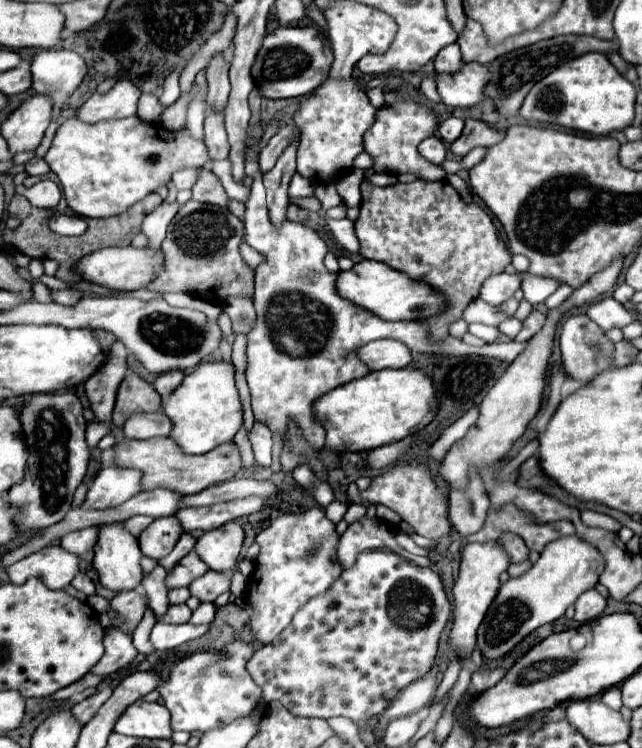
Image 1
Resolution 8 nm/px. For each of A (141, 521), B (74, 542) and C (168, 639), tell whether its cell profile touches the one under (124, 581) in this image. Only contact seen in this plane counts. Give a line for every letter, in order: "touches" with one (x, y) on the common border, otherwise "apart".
A: touches (129, 531)
B: touches (95, 544)
C: apart

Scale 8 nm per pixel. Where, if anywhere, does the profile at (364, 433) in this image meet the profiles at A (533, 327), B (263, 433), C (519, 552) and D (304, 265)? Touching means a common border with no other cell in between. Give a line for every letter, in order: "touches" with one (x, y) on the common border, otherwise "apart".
A: apart
B: apart
C: apart
D: touches (325, 394)

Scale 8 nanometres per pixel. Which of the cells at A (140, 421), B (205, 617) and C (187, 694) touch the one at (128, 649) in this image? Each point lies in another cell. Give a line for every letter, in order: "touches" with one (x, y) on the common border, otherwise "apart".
A: apart
B: apart
C: apart

